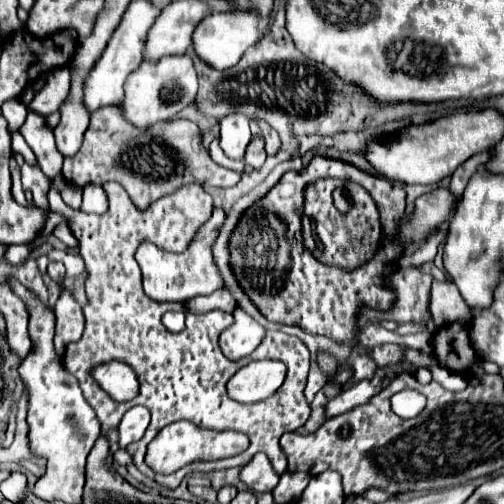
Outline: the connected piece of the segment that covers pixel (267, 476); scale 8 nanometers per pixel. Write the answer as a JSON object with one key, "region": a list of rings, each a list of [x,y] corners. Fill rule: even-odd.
{"region":[[[257,453],[251,463],[241,469],[241,479],[255,491],[273,491],[279,483],[279,475],[271,471],[271,463],[263,453]]]}

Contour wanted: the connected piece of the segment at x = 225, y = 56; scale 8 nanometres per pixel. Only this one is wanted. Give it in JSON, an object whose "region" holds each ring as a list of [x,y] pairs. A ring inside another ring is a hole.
{"region":[[[233,11],[233,13],[211,13],[203,19],[203,23],[193,31],[193,53],[199,57],[203,63],[207,63],[213,69],[229,69],[233,67],[241,55],[247,51],[247,47],[255,45],[259,41],[259,29],[257,29],[259,17],[255,11],[243,13],[243,11]]]}

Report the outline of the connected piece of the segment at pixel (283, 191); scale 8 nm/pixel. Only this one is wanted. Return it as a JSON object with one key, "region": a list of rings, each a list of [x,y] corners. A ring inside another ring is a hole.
{"region":[[[315,157],[303,169],[303,173],[285,173],[281,181],[267,193],[267,197],[247,209],[231,237],[233,269],[243,289],[269,321],[299,325],[309,333],[327,335],[335,341],[353,341],[353,325],[359,303],[387,309],[395,299],[389,287],[389,275],[395,259],[401,255],[401,249],[395,241],[395,223],[403,213],[405,191],[399,183],[367,175],[343,161]],[[317,179],[343,179],[361,183],[361,187],[365,187],[365,191],[369,191],[377,203],[383,227],[383,243],[369,263],[363,263],[355,269],[325,267],[325,263],[317,263],[317,259],[305,251],[305,243],[301,239],[301,207],[305,205],[305,187]]]}

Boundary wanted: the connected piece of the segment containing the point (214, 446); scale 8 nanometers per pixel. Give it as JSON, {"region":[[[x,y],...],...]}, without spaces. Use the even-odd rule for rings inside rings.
{"region":[[[177,421],[171,423],[169,427],[163,427],[159,435],[149,443],[145,463],[155,471],[155,473],[175,473],[177,469],[193,463],[193,461],[213,461],[237,455],[249,447],[249,439],[243,433],[235,431],[209,431],[201,429],[195,423],[189,421]],[[245,441],[245,443],[243,443]]]}

